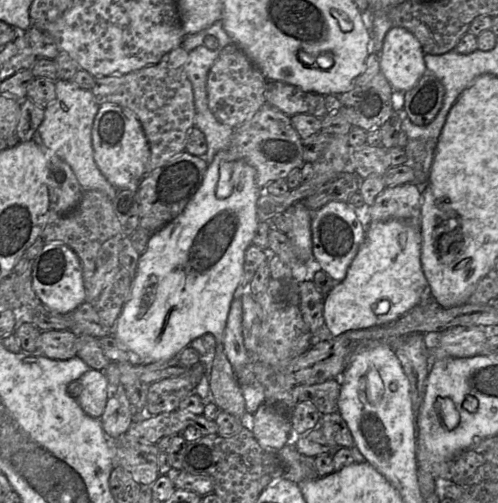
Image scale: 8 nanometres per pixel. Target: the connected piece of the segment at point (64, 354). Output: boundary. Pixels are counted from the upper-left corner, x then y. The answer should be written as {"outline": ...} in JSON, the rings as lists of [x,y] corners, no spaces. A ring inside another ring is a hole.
{"outline":[[[70,330],[42,331],[37,340],[38,352],[53,360],[68,360],[77,356],[77,336]]]}

